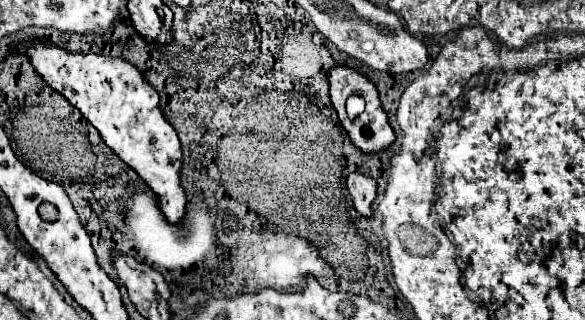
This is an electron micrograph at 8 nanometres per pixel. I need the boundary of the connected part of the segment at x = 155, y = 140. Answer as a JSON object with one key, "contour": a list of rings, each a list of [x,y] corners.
{"contour":[[[40,39],[34,45],[24,43],[20,47],[28,51],[38,75],[80,109],[86,121],[98,129],[102,141],[144,179],[150,191],[158,197],[158,207],[166,221],[180,225],[186,213],[186,193],[180,183],[182,147],[178,133],[158,107],[160,97],[156,89],[142,77],[142,73],[124,59],[96,53],[68,53],[56,45],[48,47]]]}

